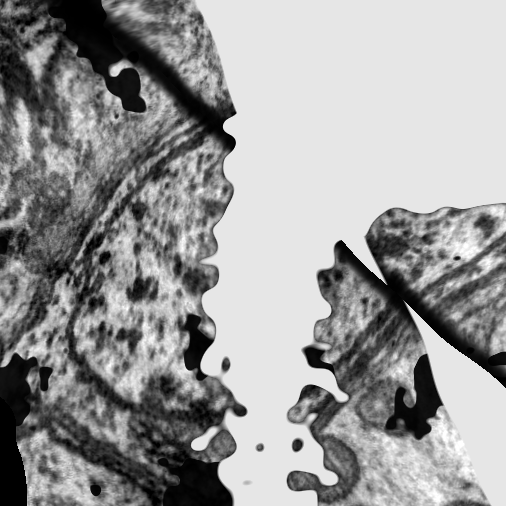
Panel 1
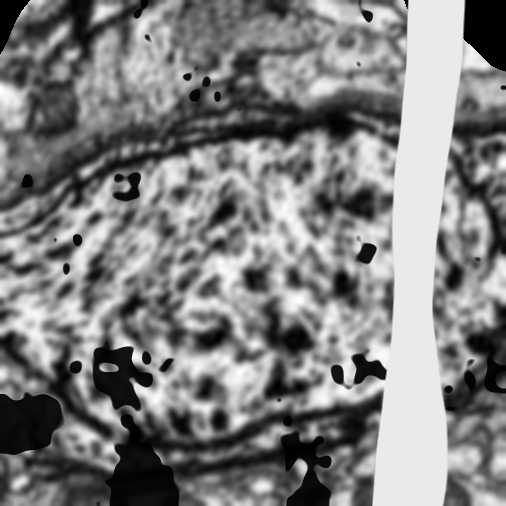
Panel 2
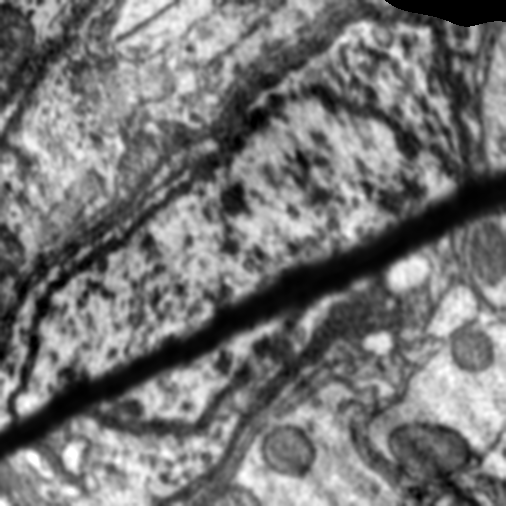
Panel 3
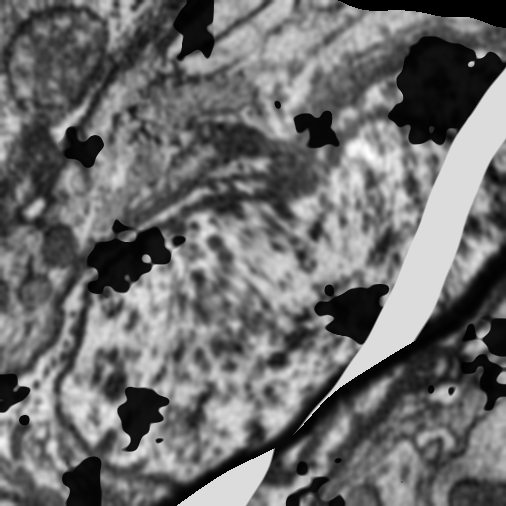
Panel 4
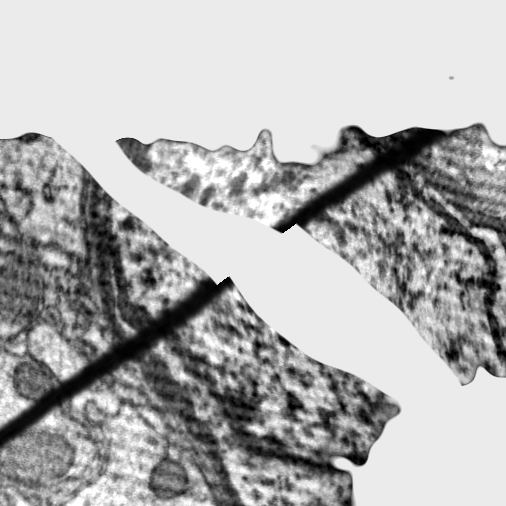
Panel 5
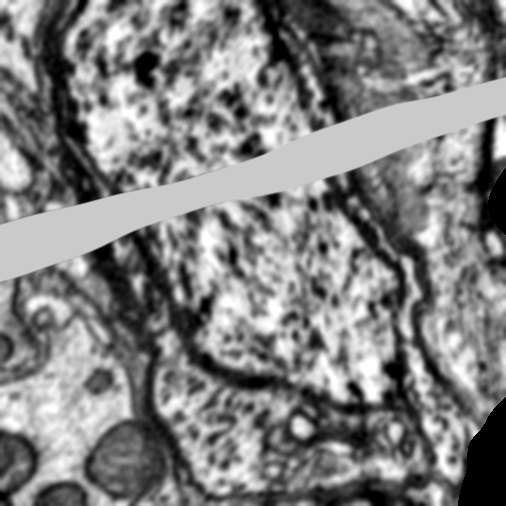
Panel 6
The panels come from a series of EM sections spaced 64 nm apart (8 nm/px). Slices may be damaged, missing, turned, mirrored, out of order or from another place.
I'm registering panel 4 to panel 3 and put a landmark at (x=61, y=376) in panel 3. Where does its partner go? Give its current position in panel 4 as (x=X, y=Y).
(x=101, y=357)

